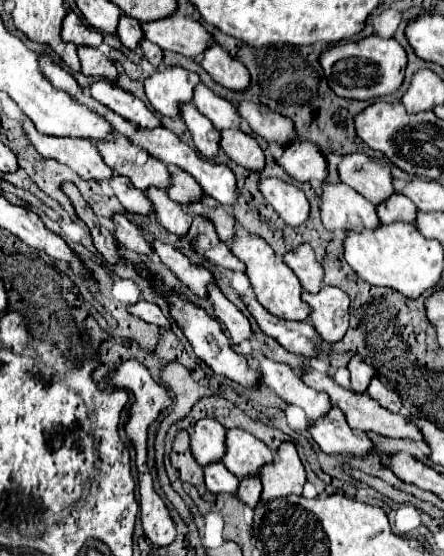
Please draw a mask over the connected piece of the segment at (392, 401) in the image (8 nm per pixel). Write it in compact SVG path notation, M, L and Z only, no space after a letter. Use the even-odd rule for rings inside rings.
M377 377L371 381L367 393L369 393L369 397L373 397L381 407L385 407L385 409L389 409L389 411L393 411L393 413L399 413L399 409L401 409L401 399L399 399L399 395L397 395L395 391L389 391Z

